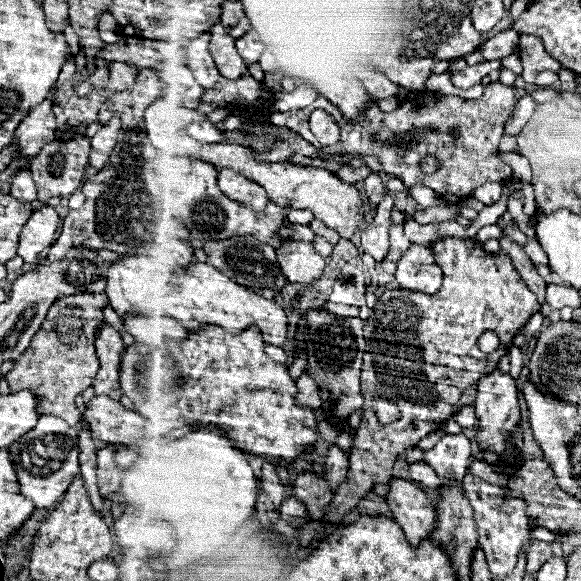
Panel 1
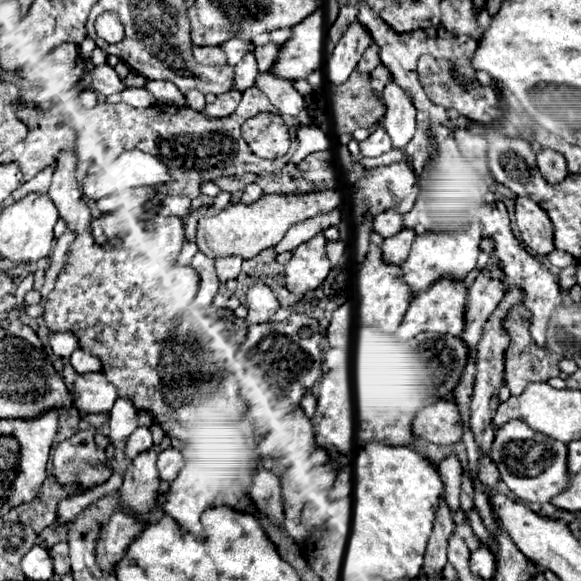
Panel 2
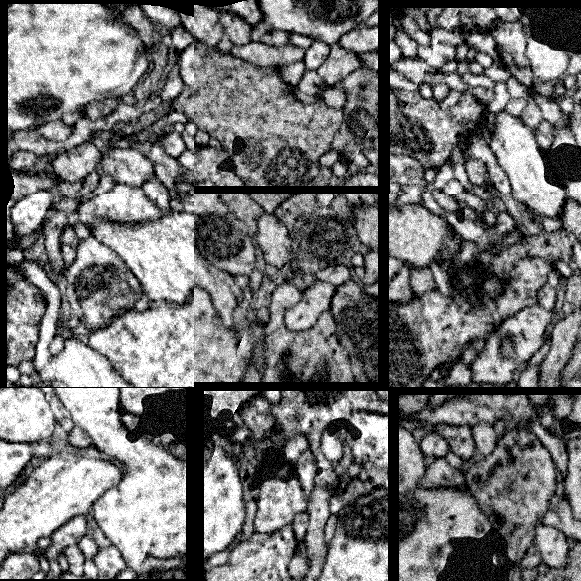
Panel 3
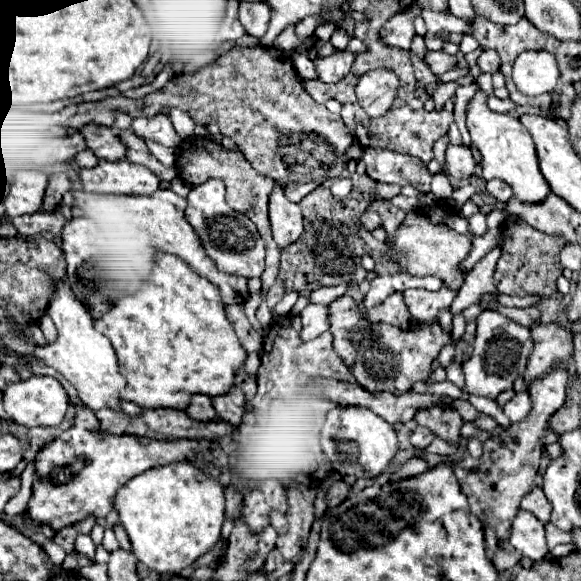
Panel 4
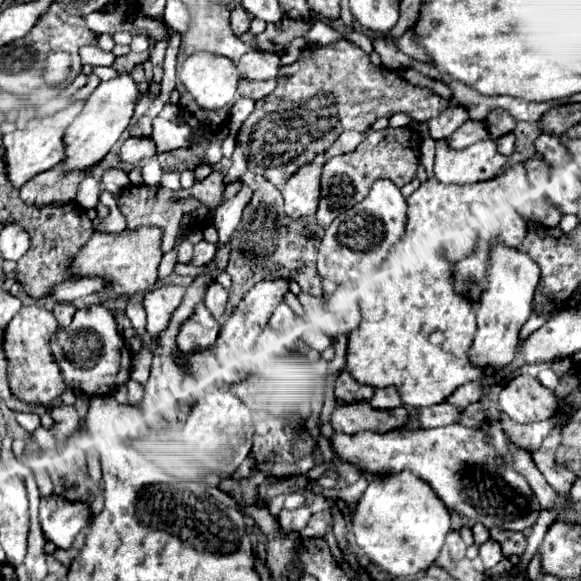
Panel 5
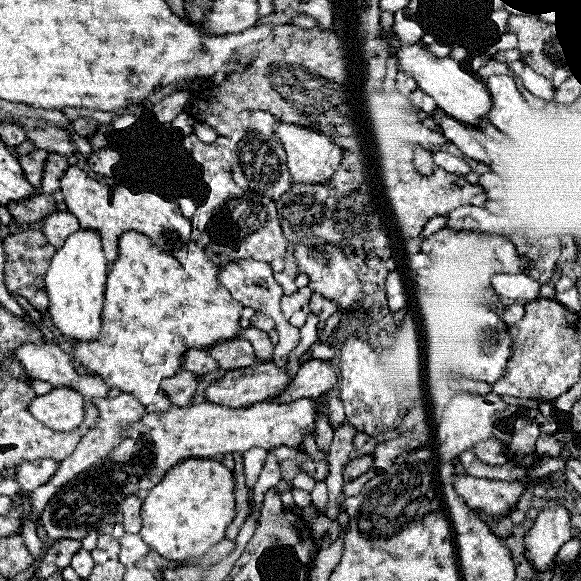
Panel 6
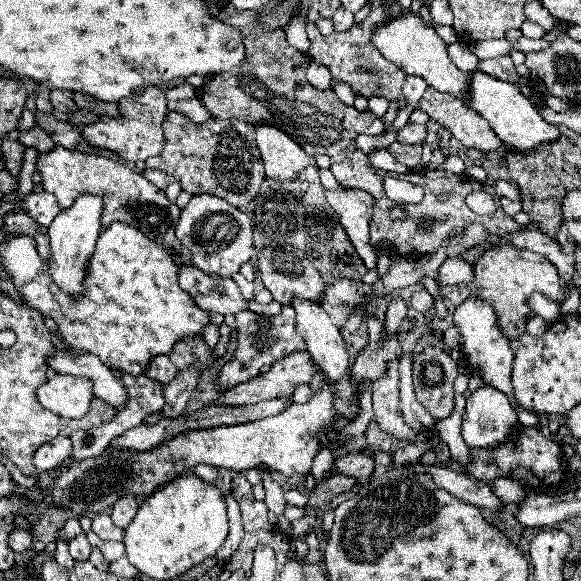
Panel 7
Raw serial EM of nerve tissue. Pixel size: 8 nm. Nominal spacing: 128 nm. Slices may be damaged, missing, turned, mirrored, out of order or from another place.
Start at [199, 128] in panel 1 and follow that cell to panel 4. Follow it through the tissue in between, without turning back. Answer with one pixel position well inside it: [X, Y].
[160, 129]

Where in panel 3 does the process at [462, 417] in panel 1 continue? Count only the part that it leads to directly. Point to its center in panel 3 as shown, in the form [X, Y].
[486, 441]

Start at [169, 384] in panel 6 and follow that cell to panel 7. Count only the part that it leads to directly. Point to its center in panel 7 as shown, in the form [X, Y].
[177, 395]

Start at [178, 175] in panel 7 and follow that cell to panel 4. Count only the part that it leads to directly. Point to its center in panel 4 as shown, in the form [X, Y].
[199, 159]

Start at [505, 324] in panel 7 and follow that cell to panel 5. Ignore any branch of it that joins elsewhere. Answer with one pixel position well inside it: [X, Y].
[128, 262]

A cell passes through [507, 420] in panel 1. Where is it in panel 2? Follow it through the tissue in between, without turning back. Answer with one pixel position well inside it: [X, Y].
[91, 393]

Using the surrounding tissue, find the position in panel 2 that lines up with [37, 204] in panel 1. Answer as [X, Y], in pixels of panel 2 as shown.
[534, 203]

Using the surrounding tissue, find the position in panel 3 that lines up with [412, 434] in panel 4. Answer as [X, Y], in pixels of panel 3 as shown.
[428, 431]

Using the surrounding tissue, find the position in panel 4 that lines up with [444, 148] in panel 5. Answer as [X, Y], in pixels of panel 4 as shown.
[143, 151]

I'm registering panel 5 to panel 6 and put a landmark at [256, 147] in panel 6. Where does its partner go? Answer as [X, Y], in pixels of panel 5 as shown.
[351, 161]

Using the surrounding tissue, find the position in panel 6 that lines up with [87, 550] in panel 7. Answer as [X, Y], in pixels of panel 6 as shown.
[88, 563]

